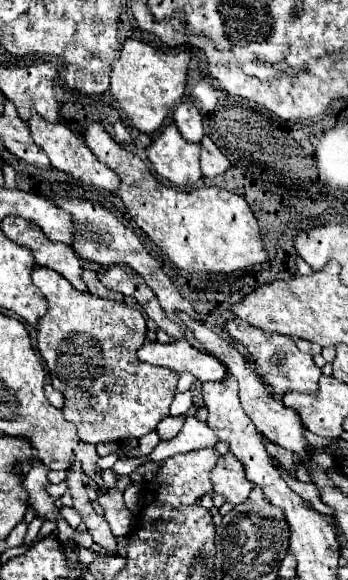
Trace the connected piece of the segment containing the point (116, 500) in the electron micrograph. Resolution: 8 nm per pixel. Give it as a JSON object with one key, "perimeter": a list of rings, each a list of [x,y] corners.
{"perimeter":[[[130,475],[118,477],[116,485],[106,487],[106,493],[98,497],[97,502],[104,507],[104,519],[110,523],[116,537],[128,537],[134,529],[134,515],[124,505],[124,491],[132,483]]]}

